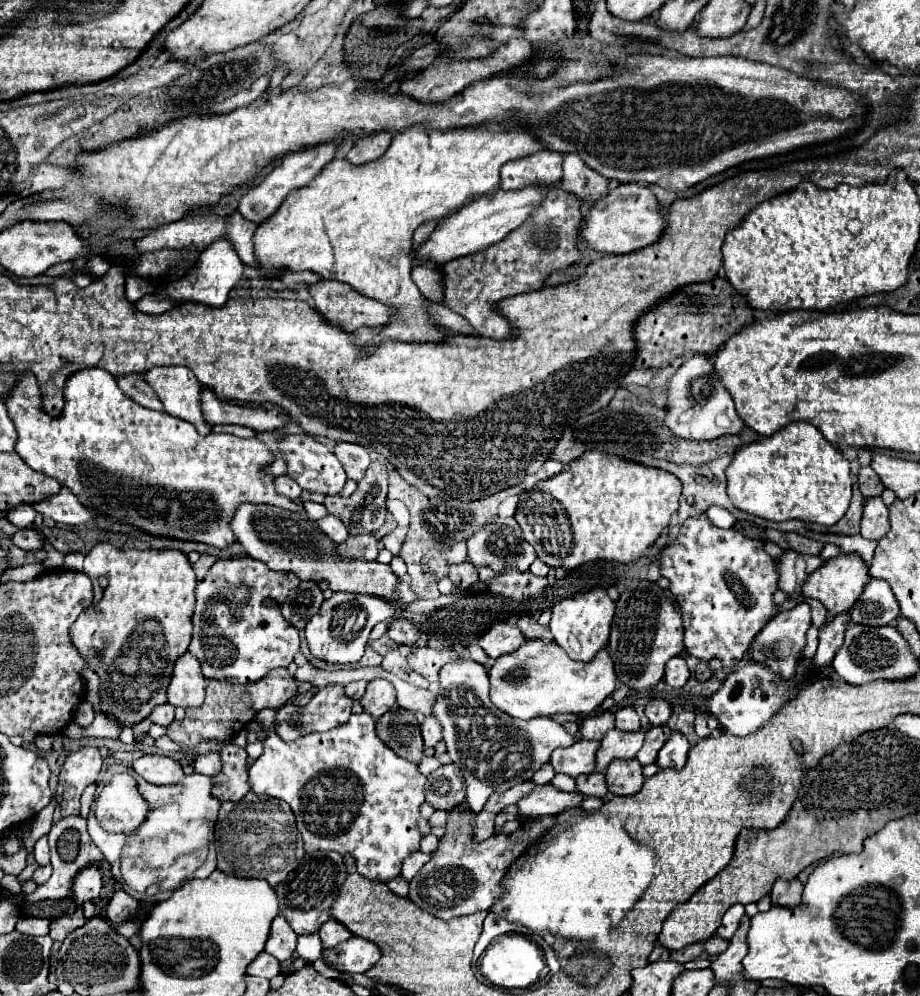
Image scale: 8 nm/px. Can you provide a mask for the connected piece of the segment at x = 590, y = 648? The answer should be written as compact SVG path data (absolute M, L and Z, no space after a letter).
M599 587L599 589L587 591L587 593L577 595L577 597L557 601L553 605L553 611L551 611L549 629L551 629L551 635L553 635L555 643L561 645L567 651L567 655L571 655L571 659L591 661L593 655L601 647L607 645L613 613L615 613L615 603L607 597L607 591Z

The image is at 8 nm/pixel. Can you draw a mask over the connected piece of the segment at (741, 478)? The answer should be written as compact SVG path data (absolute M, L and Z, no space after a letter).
M791 423L771 437L743 445L727 467L731 503L745 513L771 521L801 519L835 525L849 509L851 485L849 461L811 423Z

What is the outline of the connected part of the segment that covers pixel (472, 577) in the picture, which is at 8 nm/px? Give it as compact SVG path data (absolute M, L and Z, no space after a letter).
M469 561L459 563L459 565L451 565L449 567L449 579L453 581L453 585L457 589L469 589L477 581L477 569Z

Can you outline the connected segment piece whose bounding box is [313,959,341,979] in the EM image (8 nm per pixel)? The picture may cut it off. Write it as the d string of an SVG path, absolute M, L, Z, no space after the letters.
M317 959L315 963L313 963L313 967L315 967L315 971L319 973L319 975L323 975L323 977L331 977L331 979L339 979L341 977L341 973L339 971L335 971L327 961L323 961L323 959Z

